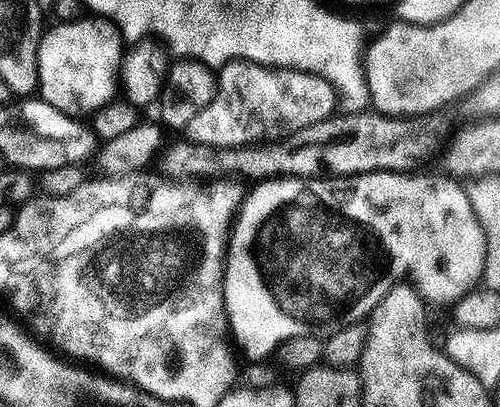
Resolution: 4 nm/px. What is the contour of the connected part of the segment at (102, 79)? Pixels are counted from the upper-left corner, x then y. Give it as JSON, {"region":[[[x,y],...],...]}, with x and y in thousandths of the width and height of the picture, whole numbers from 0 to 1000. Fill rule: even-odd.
{"region":[[[210,49],[172,52],[122,57],[116,71],[124,74],[94,71],[76,106],[74,229],[82,248],[142,285],[186,285],[206,260],[230,248],[232,236],[220,229],[220,211],[234,214],[240,201],[240,165],[228,152],[228,69]]]}

